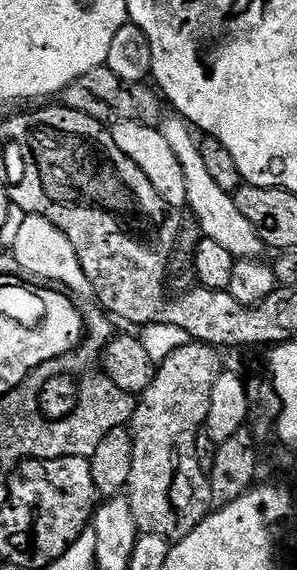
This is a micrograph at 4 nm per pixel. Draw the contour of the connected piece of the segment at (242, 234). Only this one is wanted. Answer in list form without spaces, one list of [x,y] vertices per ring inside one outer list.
[[[170,115],[161,122],[160,128],[164,139],[168,139],[168,147],[172,147],[176,159],[180,159],[180,167],[184,171],[184,183],[188,183],[186,204],[189,212],[194,212],[194,217],[198,220],[199,227],[202,228],[198,228],[201,236],[216,239],[216,243],[228,247],[228,251],[232,251],[232,255],[236,259],[261,258],[264,246],[260,235],[256,235],[256,227],[252,227],[252,223],[248,223],[248,219],[244,219],[244,215],[240,215],[240,207],[236,207],[233,196],[226,193],[224,187],[220,187],[212,180],[208,166],[204,164],[199,142],[197,140],[194,142],[193,135],[195,136],[195,134],[192,132],[191,126],[181,117]]]

